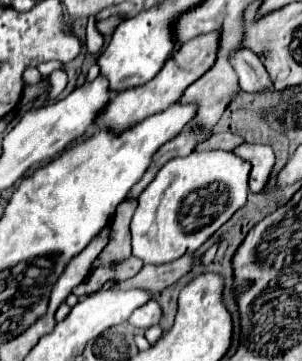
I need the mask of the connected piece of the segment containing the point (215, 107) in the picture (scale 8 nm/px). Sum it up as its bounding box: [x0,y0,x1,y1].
[179,55,239,129]

